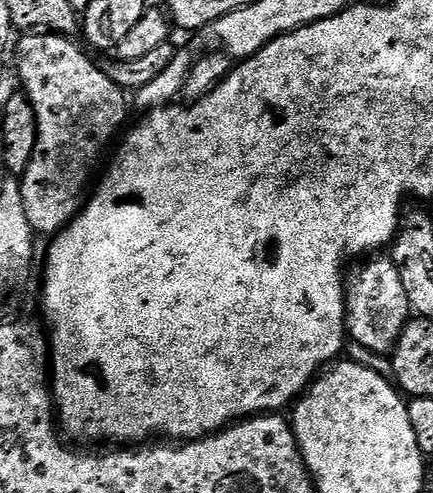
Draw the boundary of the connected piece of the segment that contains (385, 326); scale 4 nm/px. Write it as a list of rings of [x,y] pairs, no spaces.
[[[377,255],[348,272],[344,280],[347,332],[350,340],[371,353],[388,356],[395,350],[413,310],[405,292],[399,269],[390,256]]]

